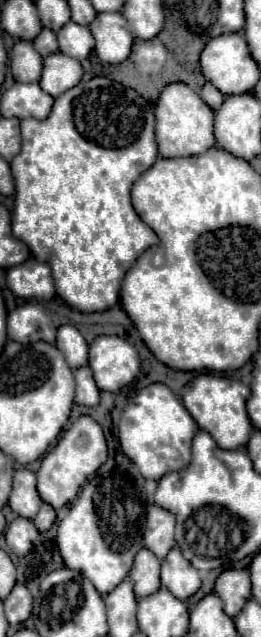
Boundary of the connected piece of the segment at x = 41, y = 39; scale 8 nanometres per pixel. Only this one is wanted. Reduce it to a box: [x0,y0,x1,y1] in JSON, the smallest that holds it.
[33,29,59,57]

